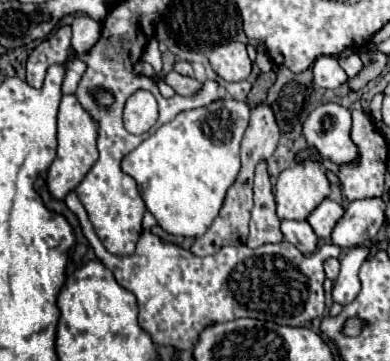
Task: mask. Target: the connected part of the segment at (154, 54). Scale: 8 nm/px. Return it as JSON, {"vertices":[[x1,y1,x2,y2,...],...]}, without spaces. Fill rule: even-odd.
{"vertices":[[152,38,148,44,146,49,143,52,142,60,145,62,150,63,155,71,154,77,151,79,157,84,162,77,162,53,159,49,159,42,156,40,156,38]]}

